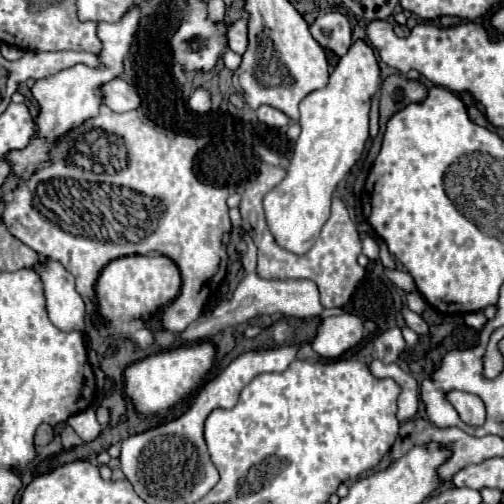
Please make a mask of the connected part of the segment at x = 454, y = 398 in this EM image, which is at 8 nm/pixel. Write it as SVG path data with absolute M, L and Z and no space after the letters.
M449 390L445 394L445 398L455 406L461 420L467 420L467 424L483 424L485 408L483 408L483 402L479 400L479 396L469 394L469 392Z

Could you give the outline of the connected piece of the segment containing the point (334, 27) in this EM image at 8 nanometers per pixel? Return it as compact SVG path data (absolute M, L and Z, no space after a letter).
M325 12L311 24L313 38L323 46L343 56L351 46L351 24L339 12Z

